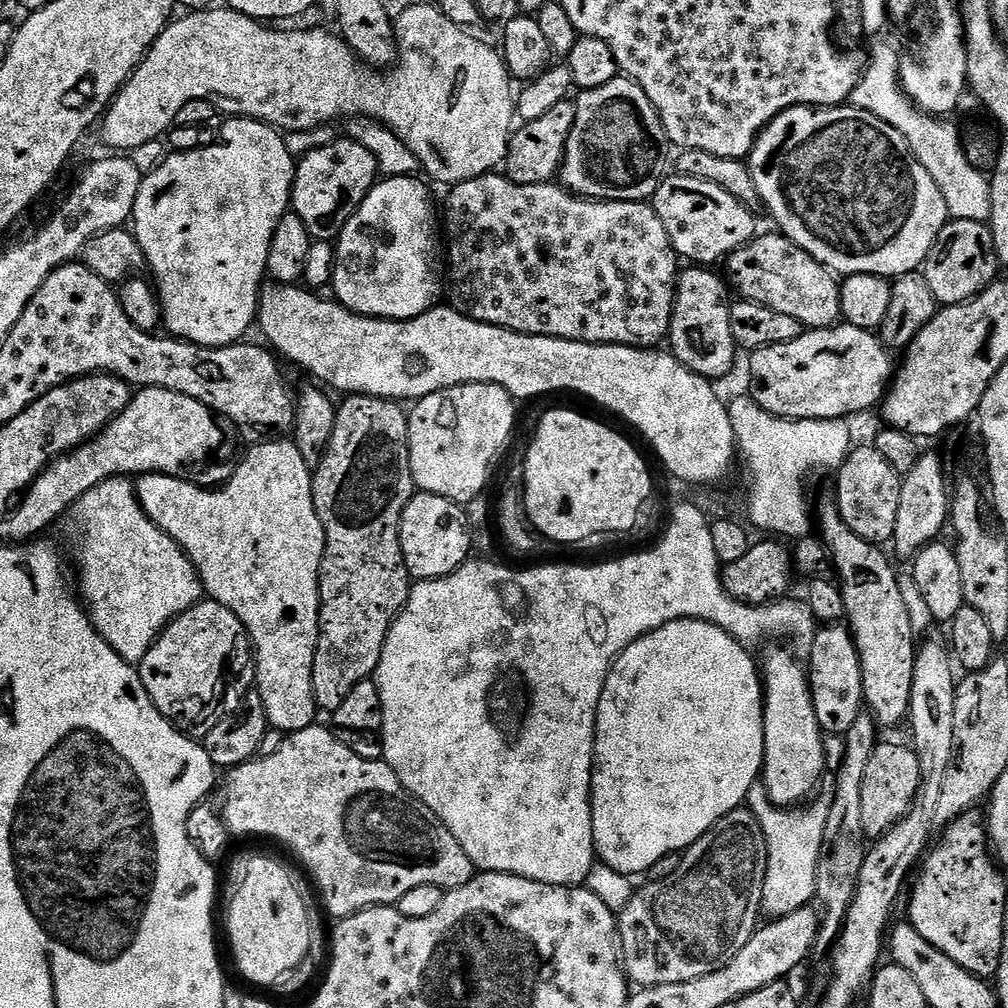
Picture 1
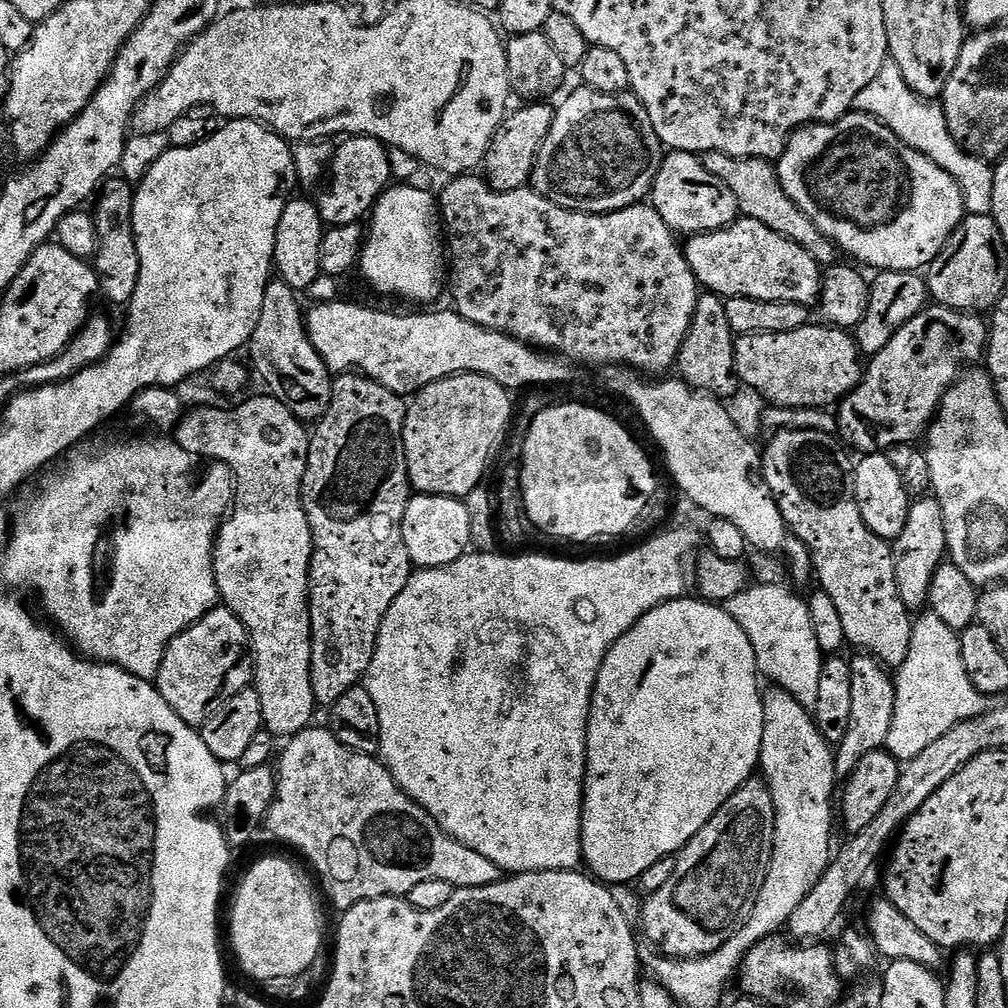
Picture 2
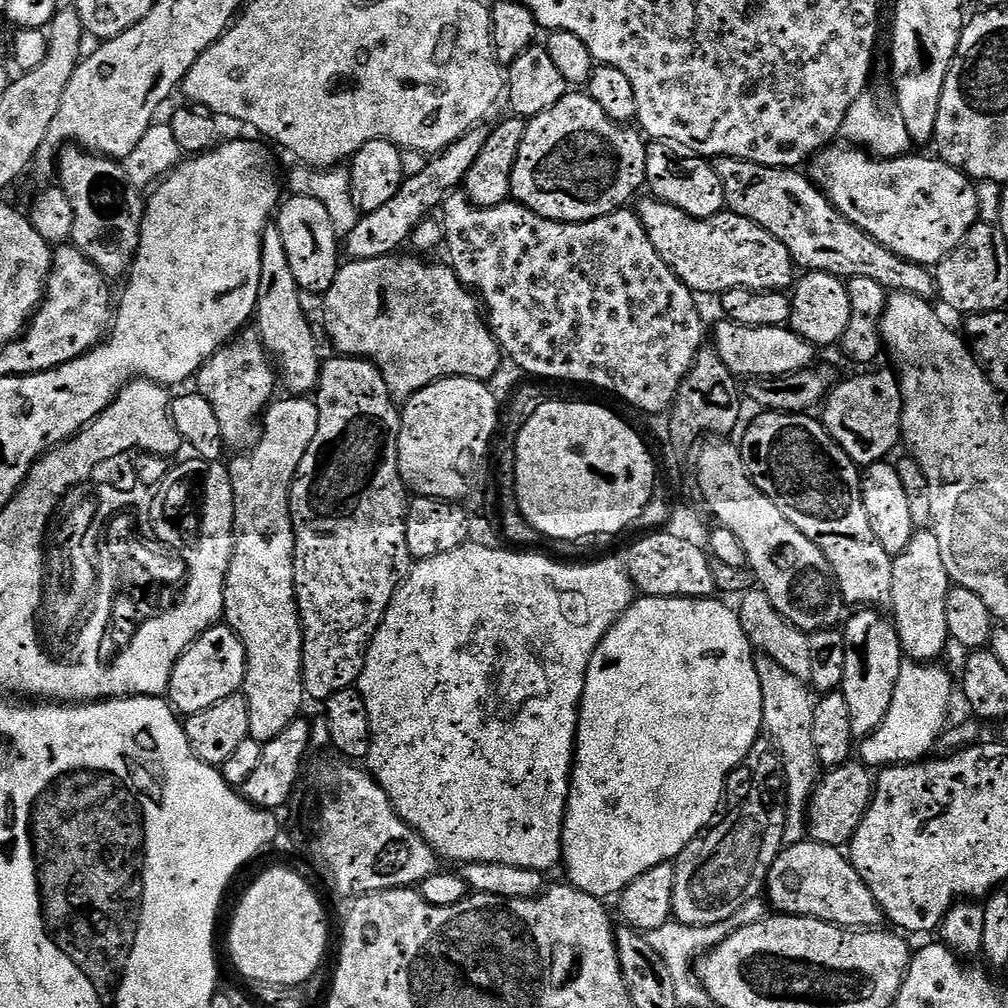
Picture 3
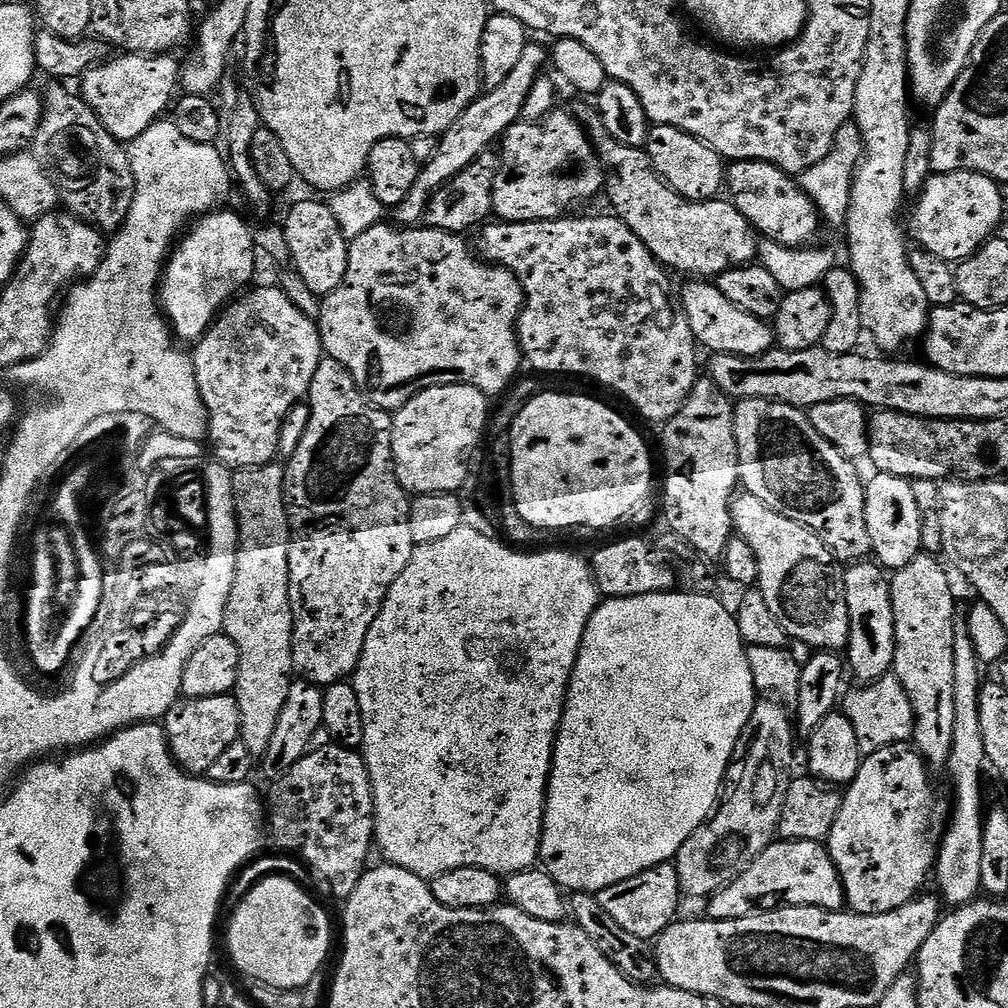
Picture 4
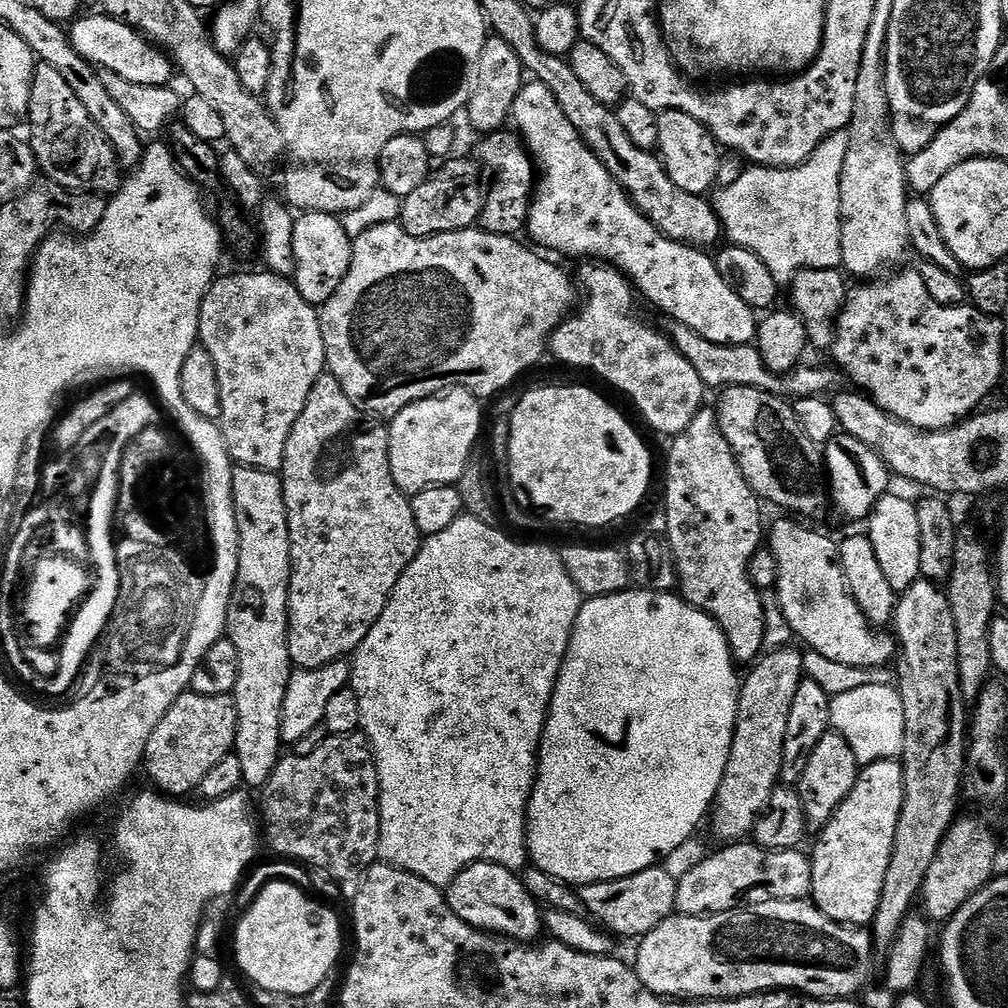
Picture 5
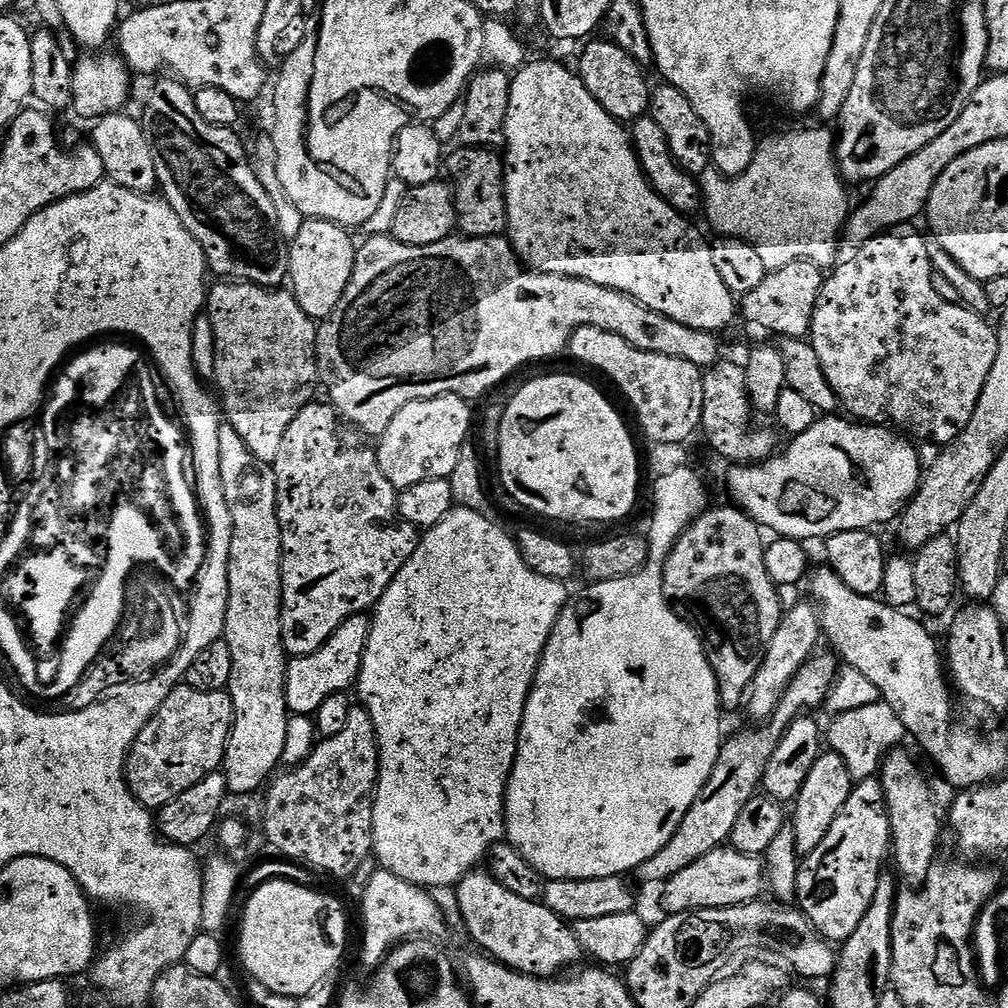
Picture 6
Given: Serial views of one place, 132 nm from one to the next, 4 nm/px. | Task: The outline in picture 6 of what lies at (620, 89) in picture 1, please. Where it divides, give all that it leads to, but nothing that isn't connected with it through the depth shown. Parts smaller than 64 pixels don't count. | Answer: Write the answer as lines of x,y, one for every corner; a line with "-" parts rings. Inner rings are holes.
453,147
446,156
446,172
452,175
450,183
456,194
457,229
465,237
504,236
508,231
508,211
501,153
490,148

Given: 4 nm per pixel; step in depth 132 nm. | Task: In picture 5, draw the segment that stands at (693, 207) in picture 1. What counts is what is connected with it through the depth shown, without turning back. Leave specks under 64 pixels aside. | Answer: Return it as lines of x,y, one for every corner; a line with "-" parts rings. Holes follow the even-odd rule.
666,110
657,115
658,142
656,148
660,160
664,163
666,174
674,186
686,190
686,194
707,197
717,187
716,179
722,159
720,143
712,137
712,131
698,118
684,114
682,110

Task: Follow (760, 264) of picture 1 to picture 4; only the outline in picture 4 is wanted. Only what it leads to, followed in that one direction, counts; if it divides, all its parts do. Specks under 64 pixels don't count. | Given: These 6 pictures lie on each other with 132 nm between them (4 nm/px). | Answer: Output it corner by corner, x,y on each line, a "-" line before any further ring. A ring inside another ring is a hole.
588,106
582,109
578,112
578,119
591,136
600,164
604,167
606,197
608,196
609,202
612,203
611,211
619,220
626,222
626,226
630,226
630,230
634,230
634,234
638,234
642,242
646,242
646,250
650,250
650,254
654,254
654,258
665,268
673,273
685,272
688,278
715,278
726,270
743,268
745,264
753,263
757,259
758,233
752,223
732,205
731,199
687,200
682,198
682,194
675,192
656,172
644,148
623,144
610,135
606,126
602,126
602,118
595,107

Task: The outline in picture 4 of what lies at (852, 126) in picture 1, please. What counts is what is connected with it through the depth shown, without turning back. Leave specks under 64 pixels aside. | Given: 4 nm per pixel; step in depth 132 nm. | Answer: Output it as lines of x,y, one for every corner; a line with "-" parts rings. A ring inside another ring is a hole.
977,172
933,174
915,201
910,236
930,254
949,262
970,258
987,240
997,235
996,227
1004,220
1004,196
1001,185

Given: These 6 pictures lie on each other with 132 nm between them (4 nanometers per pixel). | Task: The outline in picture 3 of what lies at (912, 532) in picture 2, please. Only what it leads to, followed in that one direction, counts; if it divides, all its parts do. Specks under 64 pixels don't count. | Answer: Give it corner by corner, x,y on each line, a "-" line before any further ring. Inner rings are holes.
917,530
906,550
892,561
890,582
890,619
896,625
900,647
905,657
919,662
936,662
950,644
946,624
946,598
953,587
942,562
942,549
935,532

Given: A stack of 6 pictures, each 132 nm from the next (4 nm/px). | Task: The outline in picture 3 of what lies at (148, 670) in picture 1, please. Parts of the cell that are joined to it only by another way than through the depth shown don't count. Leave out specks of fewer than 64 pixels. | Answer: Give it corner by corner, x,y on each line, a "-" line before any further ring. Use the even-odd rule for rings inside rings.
213,626
206,629
178,658
178,662
174,666
174,674
170,678
170,686
166,696
177,713
190,717
198,710
209,708
218,702
222,702
222,698
237,695
243,689
245,674
246,650
239,636
227,626

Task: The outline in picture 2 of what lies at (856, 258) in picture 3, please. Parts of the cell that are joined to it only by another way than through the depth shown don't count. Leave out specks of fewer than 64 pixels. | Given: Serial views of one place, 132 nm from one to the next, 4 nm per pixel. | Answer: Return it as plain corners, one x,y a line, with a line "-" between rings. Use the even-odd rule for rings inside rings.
705,152
702,159
706,170
710,170
714,178
730,186
730,194
734,194
741,217
762,222
762,226
770,226
770,230
782,234
782,238
802,246
802,250
806,250
806,254
813,256
822,266
832,266
837,263
836,245
825,238
822,230
818,230
818,226
814,226
814,222
810,222
810,218
806,218
806,214
798,210
798,206
794,206
790,194
782,190
782,182
776,176
773,161
727,156
721,152

